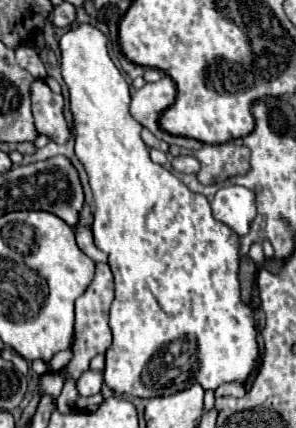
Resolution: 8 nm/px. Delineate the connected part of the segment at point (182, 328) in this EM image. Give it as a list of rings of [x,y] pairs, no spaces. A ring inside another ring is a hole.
[[[81,24],[63,34],[59,46],[61,74],[69,86],[69,104],[75,120],[75,154],[89,174],[95,200],[91,230],[95,246],[109,254],[109,266],[115,276],[115,300],[109,320],[113,344],[105,354],[105,384],[115,394],[149,398],[181,392],[195,382],[205,390],[215,390],[223,382],[245,382],[259,360],[259,348],[253,312],[239,298],[239,236],[213,218],[203,194],[191,192],[175,174],[149,158],[149,148],[141,140],[143,126],[129,114],[129,86],[109,58],[107,38],[95,26]],[[187,336],[195,336],[195,342],[189,342]]]

